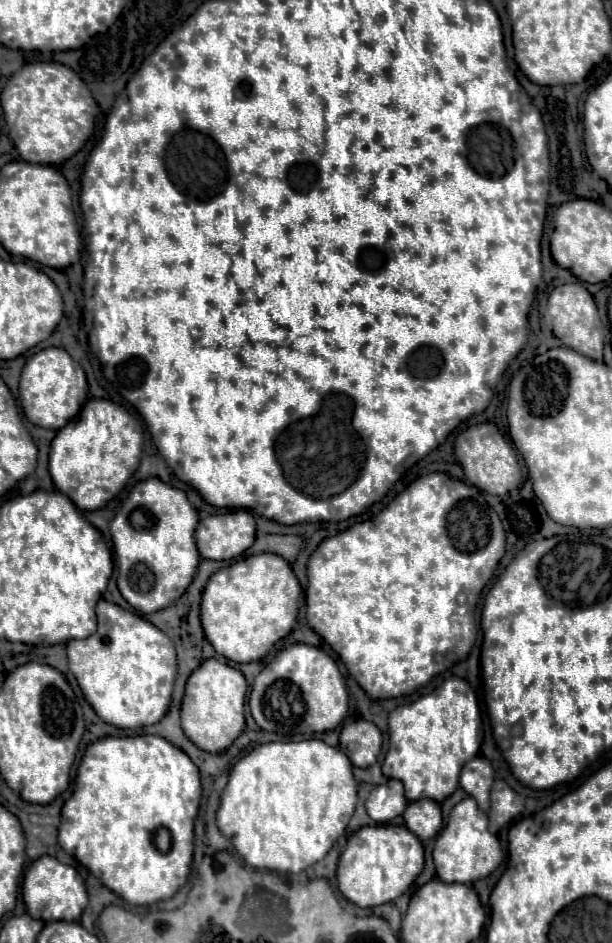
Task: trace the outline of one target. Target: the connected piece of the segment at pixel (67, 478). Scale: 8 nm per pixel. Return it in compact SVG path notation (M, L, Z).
M89 399L81 413L69 421L51 443L51 479L81 511L103 509L139 467L141 445L143 425L127 409L107 399Z

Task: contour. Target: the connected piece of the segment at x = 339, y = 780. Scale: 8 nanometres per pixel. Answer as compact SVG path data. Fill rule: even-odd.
M321 739L263 743L239 759L231 769L217 809L217 827L247 865L281 873L301 873L309 865L321 861L337 837L345 833L355 803L357 783L351 773L351 763L337 747L331 747Z

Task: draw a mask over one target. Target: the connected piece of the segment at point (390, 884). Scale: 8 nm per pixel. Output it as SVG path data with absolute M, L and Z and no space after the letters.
M375 825L361 827L349 837L339 857L337 881L339 891L359 907L375 907L401 897L415 877L423 871L423 845L407 827Z

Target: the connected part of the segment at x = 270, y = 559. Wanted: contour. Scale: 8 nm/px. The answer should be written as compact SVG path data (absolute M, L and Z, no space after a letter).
M259 553L215 571L203 591L201 625L219 655L235 663L259 661L295 625L301 585L289 563L275 553Z

